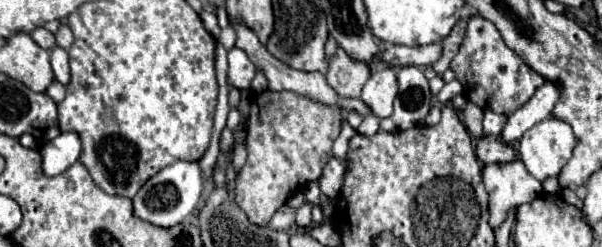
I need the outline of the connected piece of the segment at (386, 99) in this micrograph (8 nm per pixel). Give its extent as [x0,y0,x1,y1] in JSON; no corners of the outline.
[361,66,397,118]

